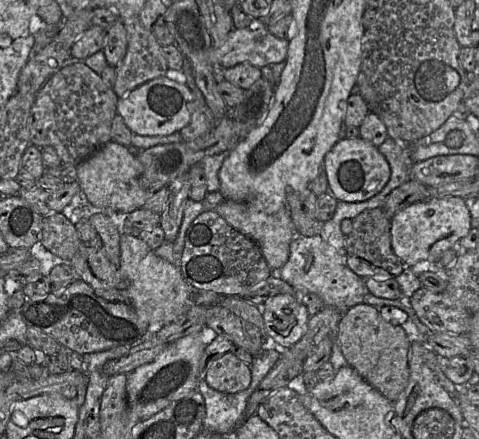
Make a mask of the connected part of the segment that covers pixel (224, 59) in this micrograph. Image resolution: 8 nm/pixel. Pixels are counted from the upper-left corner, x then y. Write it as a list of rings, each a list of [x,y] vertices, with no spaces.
[[[255,23],[246,29],[232,29],[225,41],[218,47],[211,48],[211,63],[213,66],[230,68],[238,64],[247,63],[261,69],[267,65],[274,65],[285,61],[288,53],[289,41],[273,36],[266,25]]]

